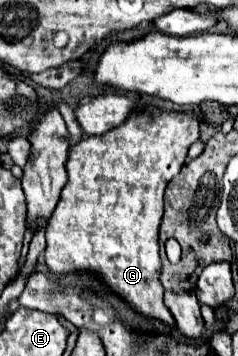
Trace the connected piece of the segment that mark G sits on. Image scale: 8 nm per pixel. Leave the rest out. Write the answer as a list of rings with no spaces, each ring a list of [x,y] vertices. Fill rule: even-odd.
[[[142,104],[142,114],[134,112],[126,124],[112,128],[106,134],[82,138],[70,148],[68,184],[62,188],[60,200],[46,224],[46,264],[54,274],[68,274],[76,270],[98,272],[102,282],[122,296],[136,312],[146,318],[156,318],[174,324],[168,312],[160,284],[160,254],[158,254],[158,226],[164,214],[164,188],[180,172],[190,144],[200,138],[202,116],[182,112],[162,112],[154,106]]]

